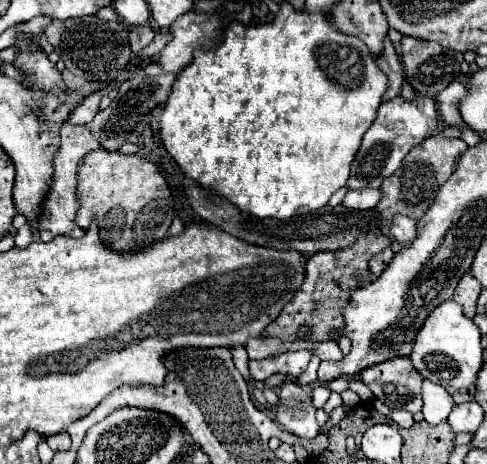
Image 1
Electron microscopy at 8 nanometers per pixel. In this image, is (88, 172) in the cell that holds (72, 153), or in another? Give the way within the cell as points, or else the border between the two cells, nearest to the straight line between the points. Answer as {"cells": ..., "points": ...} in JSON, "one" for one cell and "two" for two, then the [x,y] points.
{"cells":"two","points":[[85,230],[75,223],[75,215],[79,210],[77,173],[79,172],[83,157],[91,151],[96,151],[99,147]]}

